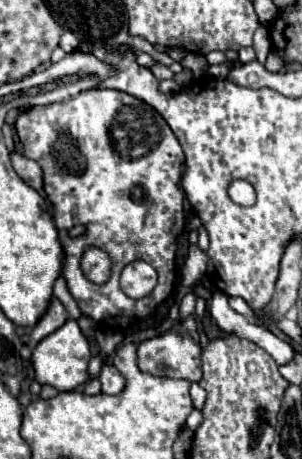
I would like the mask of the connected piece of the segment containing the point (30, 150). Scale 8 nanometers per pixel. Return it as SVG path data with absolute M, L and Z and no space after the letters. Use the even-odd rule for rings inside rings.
M92 88L66 102L34 106L28 112L22 112L16 120L16 132L24 144L24 156L36 160L44 172L44 192L54 206L54 222L66 252L64 280L82 314L94 320L96 326L110 330L122 330L154 316L156 308L168 296L172 296L172 290L178 284L178 274L174 270L176 240L184 230L184 192L180 188L184 152L166 120L158 116L146 102L130 94ZM76 224L82 224L86 232L78 238L72 238L70 230ZM88 248L100 248L110 256L112 274L106 284L94 284L82 274L80 260ZM134 260L144 260L154 270L158 270L156 288L140 300L126 296L118 284L122 268Z

